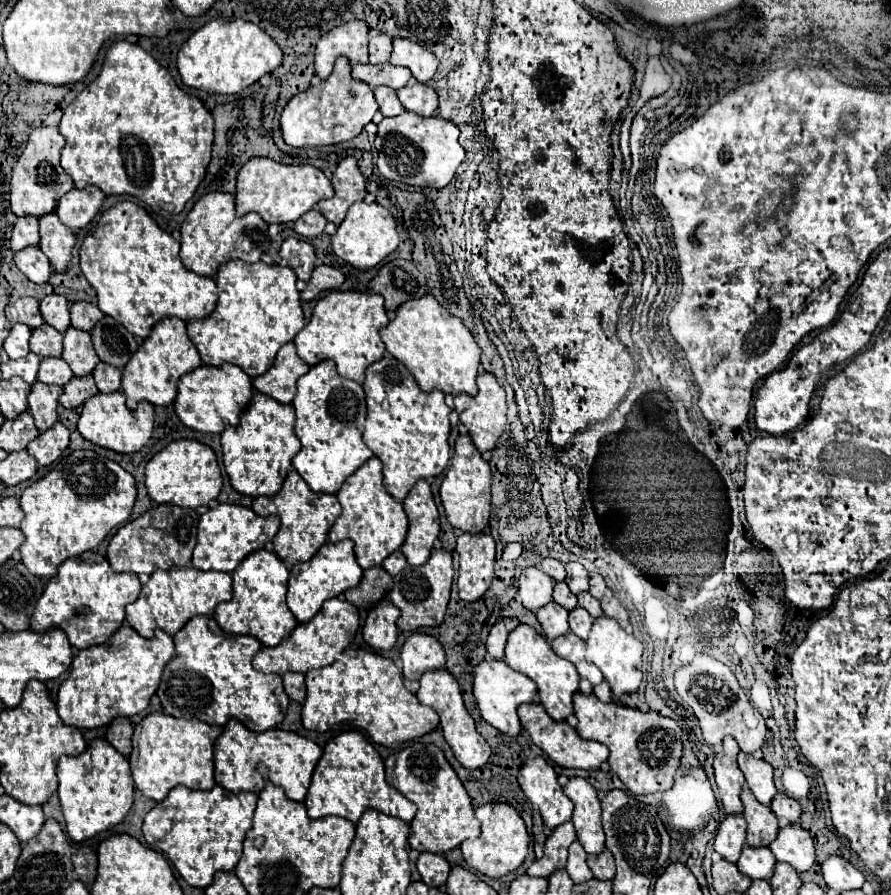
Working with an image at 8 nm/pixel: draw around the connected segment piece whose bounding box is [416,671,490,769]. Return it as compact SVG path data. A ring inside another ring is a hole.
M428 671L428 675L422 675L422 679L420 679L420 689L418 689L416 697L422 705L428 705L438 713L444 739L450 745L456 761L466 769L482 769L490 759L490 747L484 741L484 737L476 731L474 719L470 717L470 713L464 707L462 693L460 693L456 679L448 671Z

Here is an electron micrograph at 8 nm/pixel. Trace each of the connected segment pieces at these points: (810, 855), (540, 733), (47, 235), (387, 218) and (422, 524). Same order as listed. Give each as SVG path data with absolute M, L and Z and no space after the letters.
M798 823L780 829L776 841L772 841L770 851L778 861L792 865L798 873L804 873L814 867L816 851L812 837Z
M528 703L528 705L520 705L518 707L518 715L522 721L524 731L532 737L532 741L560 767L566 769L586 769L586 771L598 771L602 767L602 763L608 759L608 749L600 743L594 741L582 741L576 735L576 729L570 727L568 723L560 723L554 721L550 715L546 715L546 711L542 709L542 705L538 703Z
M56 213L40 219L40 249L50 259L56 273L66 273L72 259L72 247L76 245L76 235L68 231Z
M354 203L344 219L344 223L338 227L336 235L332 237L332 249L334 253L344 259L348 265L360 269L360 271L368 271L372 267L376 267L386 255L390 255L392 251L396 251L400 239L396 233L396 221L392 217L392 213L378 205L378 203Z
M420 479L420 483L412 487L402 505L410 521L410 531L400 551L406 555L410 565L424 565L440 533L440 515L432 499L430 485Z

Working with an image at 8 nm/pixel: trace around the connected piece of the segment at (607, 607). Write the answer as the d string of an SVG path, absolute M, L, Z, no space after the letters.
M612 593L604 595L602 609L604 609L604 615L608 615L610 619L616 619L620 623L620 627L626 629L630 625L630 613L620 605L620 601Z

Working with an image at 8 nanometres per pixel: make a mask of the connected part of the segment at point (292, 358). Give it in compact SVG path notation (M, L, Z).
M286 343L272 365L268 373L254 379L254 389L258 393L264 393L278 403L292 403L296 393L296 381L298 377L308 373L308 365L296 355L294 343Z

